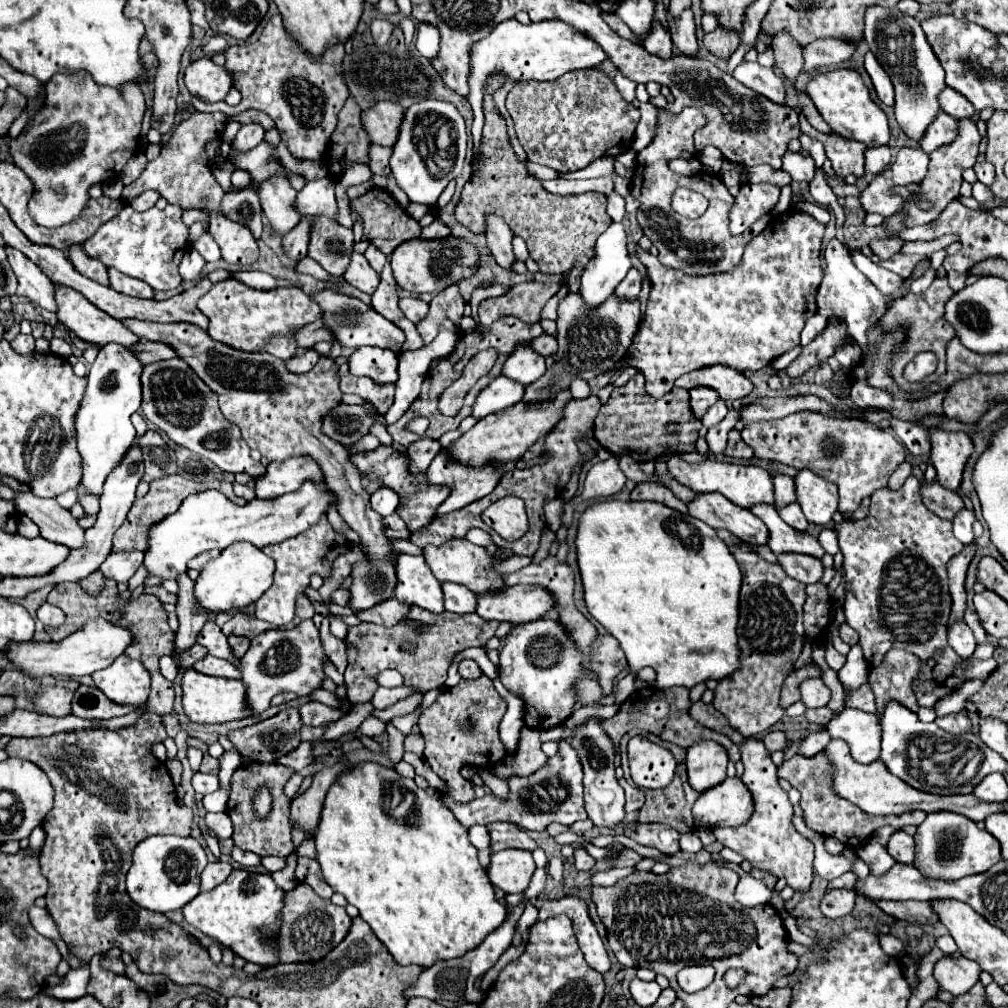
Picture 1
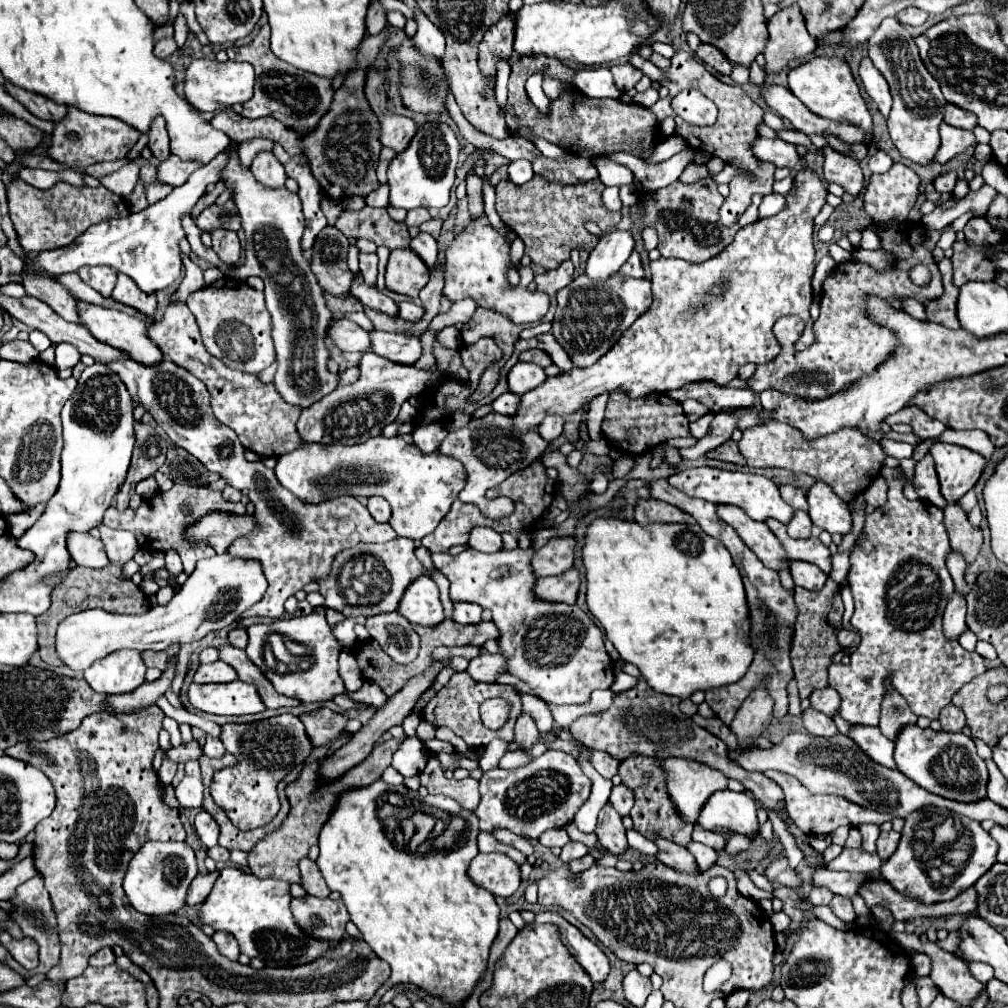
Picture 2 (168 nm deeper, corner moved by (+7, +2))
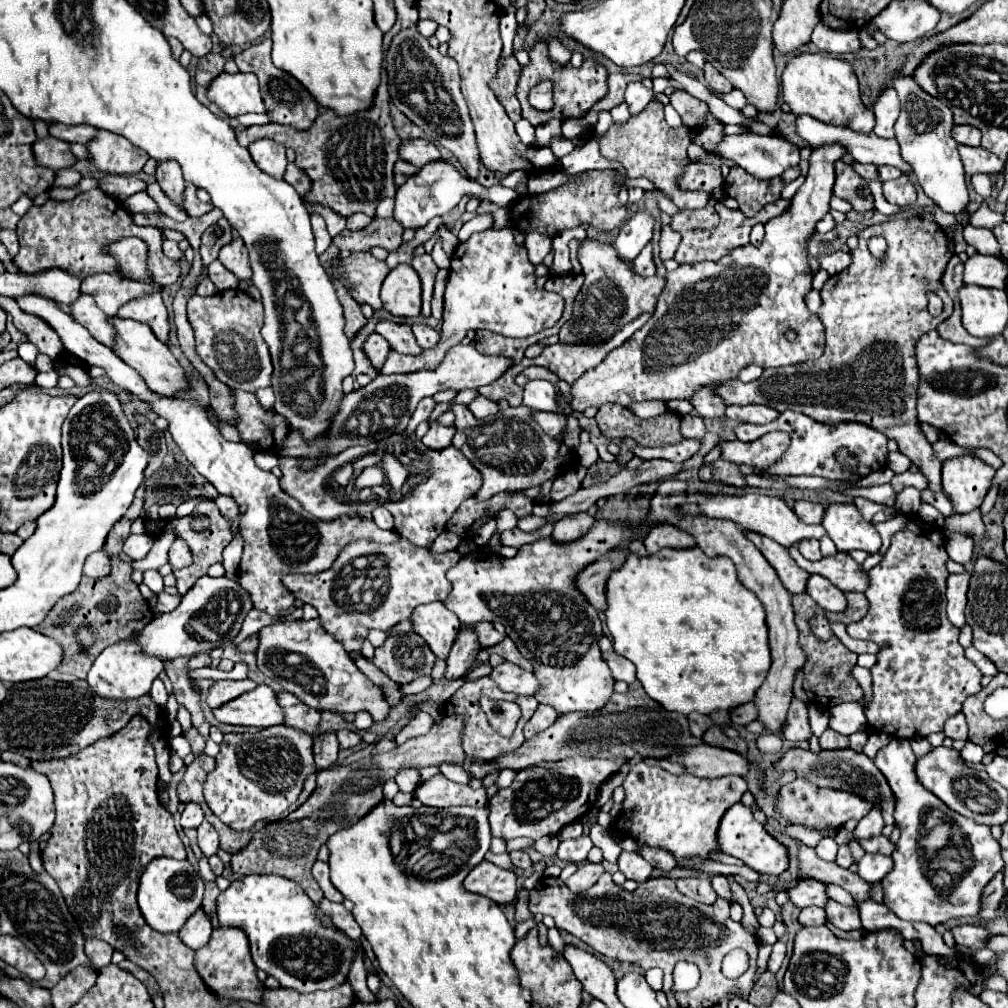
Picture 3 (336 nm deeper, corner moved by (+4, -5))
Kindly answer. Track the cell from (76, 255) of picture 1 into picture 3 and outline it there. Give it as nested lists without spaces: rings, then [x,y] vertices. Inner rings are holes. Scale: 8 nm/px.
[[[102,274],[102,276],[88,276],[88,280],[82,280],[80,292],[90,294],[108,316],[116,316],[118,308],[124,306],[126,302],[146,294],[162,292],[162,286],[144,284],[138,280],[122,278],[118,274]]]

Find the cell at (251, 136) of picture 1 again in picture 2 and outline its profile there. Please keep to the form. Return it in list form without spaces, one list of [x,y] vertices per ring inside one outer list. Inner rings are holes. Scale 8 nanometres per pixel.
[[[231,141],[227,151],[219,153],[213,161],[197,169],[185,185],[179,185],[167,195],[165,199],[145,207],[139,213],[131,213],[129,217],[119,217],[119,219],[109,219],[91,225],[73,245],[53,249],[53,251],[43,251],[37,255],[35,265],[25,265],[25,271],[37,273],[37,275],[61,275],[61,273],[71,273],[77,271],[83,265],[109,265],[119,273],[129,275],[143,291],[155,293],[159,289],[167,289],[179,279],[179,273],[183,269],[181,263],[181,249],[179,243],[185,237],[181,217],[191,213],[199,197],[205,193],[209,183],[217,183],[221,177],[221,171],[225,169],[227,161],[239,151],[239,143]]]

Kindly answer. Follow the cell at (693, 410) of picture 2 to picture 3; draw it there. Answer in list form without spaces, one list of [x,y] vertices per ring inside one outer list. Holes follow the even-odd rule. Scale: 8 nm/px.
[[[684,416],[682,424],[680,424],[680,432],[684,438],[702,440],[706,434],[706,426],[704,426],[702,418],[698,418],[698,416]]]

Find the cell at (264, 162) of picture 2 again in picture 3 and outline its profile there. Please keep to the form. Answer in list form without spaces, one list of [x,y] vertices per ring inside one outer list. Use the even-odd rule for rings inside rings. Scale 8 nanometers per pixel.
[[[262,138],[256,140],[248,146],[252,160],[260,166],[260,170],[264,170],[266,174],[274,176],[274,178],[282,178],[284,170],[286,170],[286,148],[270,138]]]

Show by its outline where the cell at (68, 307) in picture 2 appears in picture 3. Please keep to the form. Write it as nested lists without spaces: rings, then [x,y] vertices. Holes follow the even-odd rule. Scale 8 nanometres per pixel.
[[[80,294],[76,304],[72,304],[72,316],[98,342],[102,342],[108,348],[114,348],[114,344],[116,344],[116,328],[110,324],[110,318],[96,306],[92,296]]]

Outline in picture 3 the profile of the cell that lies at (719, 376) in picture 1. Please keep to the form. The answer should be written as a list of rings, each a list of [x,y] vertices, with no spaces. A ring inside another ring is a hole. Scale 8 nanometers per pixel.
[[[728,406],[726,416],[736,422],[750,422],[750,424],[768,424],[776,420],[780,414],[768,406]]]

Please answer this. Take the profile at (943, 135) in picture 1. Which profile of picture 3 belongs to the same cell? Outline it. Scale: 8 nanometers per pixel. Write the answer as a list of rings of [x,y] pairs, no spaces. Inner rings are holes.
[[[960,146],[960,158],[964,162],[964,172],[966,176],[974,176],[974,174],[1000,174],[1004,170],[1004,162],[998,160],[998,156],[992,156],[992,152],[980,148],[968,148],[968,146]]]

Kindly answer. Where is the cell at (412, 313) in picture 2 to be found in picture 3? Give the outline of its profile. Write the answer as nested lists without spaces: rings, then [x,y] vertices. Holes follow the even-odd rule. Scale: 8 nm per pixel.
[[[414,324],[412,332],[414,332],[416,340],[418,340],[418,346],[424,348],[424,350],[430,350],[430,348],[434,348],[440,342],[440,334],[434,328],[430,328],[430,326]]]

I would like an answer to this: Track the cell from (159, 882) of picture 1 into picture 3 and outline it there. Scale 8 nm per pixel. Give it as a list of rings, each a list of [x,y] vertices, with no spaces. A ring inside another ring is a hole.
[[[152,860],[140,878],[138,906],[150,928],[156,932],[178,932],[186,920],[202,908],[204,882],[188,860]]]

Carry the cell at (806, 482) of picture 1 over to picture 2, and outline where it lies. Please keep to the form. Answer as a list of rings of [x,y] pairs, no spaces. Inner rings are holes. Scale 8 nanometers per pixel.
[[[815,481],[809,487],[807,503],[809,517],[817,527],[829,531],[831,535],[833,533],[847,535],[851,531],[851,513],[847,505],[823,481]]]

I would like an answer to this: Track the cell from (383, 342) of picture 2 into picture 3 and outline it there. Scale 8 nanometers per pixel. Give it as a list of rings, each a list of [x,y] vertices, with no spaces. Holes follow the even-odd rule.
[[[510,228],[484,230],[458,244],[452,254],[450,276],[446,284],[446,322],[442,326],[442,338],[432,352],[424,356],[400,356],[390,352],[382,374],[408,374],[418,370],[436,368],[444,358],[444,352],[470,332],[470,330],[492,330],[510,338],[526,338],[544,328],[552,328],[564,312],[564,298],[556,292],[548,292],[536,286],[536,266],[528,260],[526,246],[514,244]]]

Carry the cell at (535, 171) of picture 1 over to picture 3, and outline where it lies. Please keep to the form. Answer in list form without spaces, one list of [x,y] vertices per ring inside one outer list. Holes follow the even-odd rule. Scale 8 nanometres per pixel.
[[[432,162],[422,166],[422,170],[416,176],[410,176],[406,184],[402,184],[396,192],[396,208],[394,208],[394,218],[404,226],[404,228],[424,228],[432,218],[448,214],[464,194],[472,194],[476,197],[486,198],[491,202],[496,202],[500,206],[508,206],[512,200],[518,198],[518,194],[510,188],[504,186],[492,186],[490,190],[478,182],[470,182],[466,176],[462,176],[454,166],[448,162]]]

